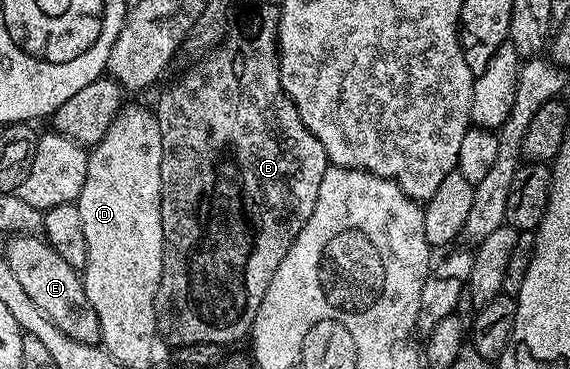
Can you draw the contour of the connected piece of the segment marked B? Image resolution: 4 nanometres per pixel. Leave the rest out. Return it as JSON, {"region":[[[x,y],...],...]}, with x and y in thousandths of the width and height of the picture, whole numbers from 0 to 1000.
{"region":[[[475,60],[456,76],[442,73],[435,95],[407,95],[393,119],[377,130],[379,141],[353,182],[344,182],[318,225],[309,225],[281,268],[281,285],[270,309],[281,341],[284,371],[284,512],[281,515],[281,564],[284,566],[284,642],[288,645],[288,694],[284,696],[284,762],[277,762],[277,794],[270,813],[274,840],[274,894],[279,916],[296,930],[302,946],[354,935],[356,930],[414,930],[433,911],[442,873],[453,848],[453,827],[495,718],[495,696],[523,642],[530,610],[551,577],[551,545],[558,545],[558,501],[577,458],[575,420],[560,382],[535,350],[525,312],[505,274],[505,260],[491,238],[491,195],[486,182],[488,144],[482,127],[481,73]]]}

